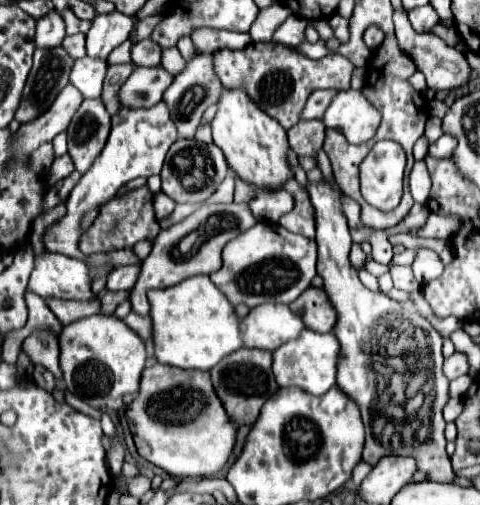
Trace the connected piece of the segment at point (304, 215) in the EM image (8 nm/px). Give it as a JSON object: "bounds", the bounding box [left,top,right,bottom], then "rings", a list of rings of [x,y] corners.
{"bounds":[278,180,316,238],"rings":[[[290,180],[288,186],[284,186],[284,190],[294,194],[296,206],[292,212],[282,216],[278,224],[284,226],[286,230],[294,232],[294,234],[314,238],[314,234],[316,234],[316,212],[312,208],[312,202],[308,200],[308,194],[304,192],[304,188],[296,180]]]}

